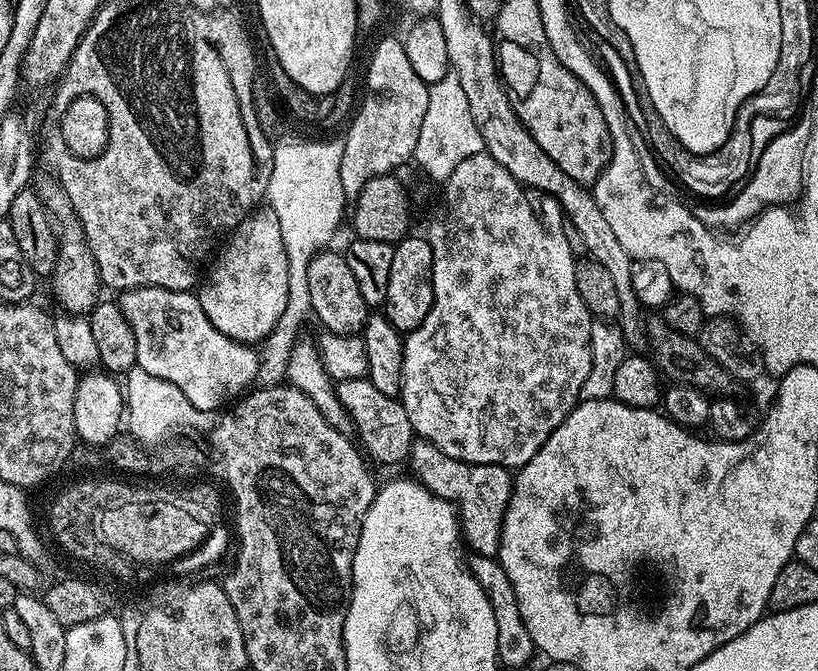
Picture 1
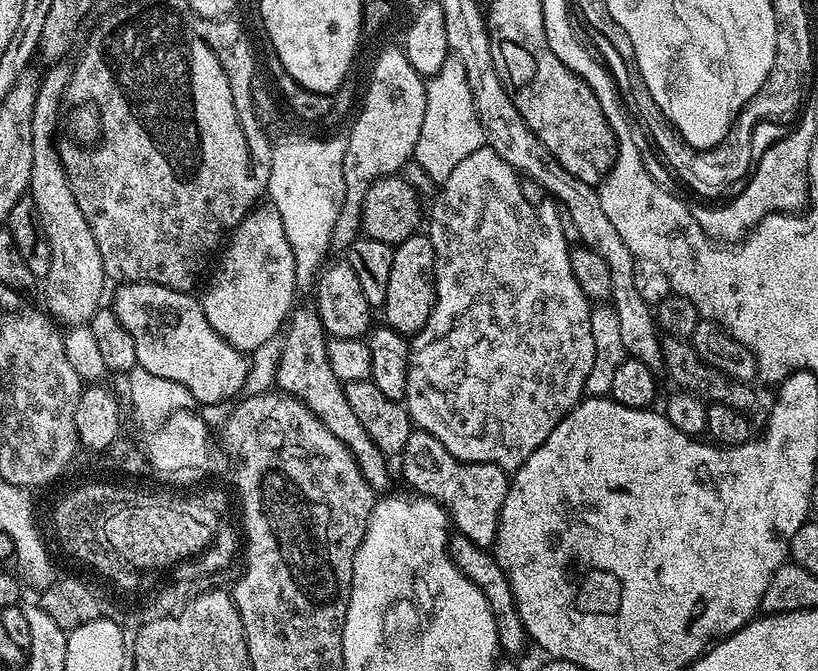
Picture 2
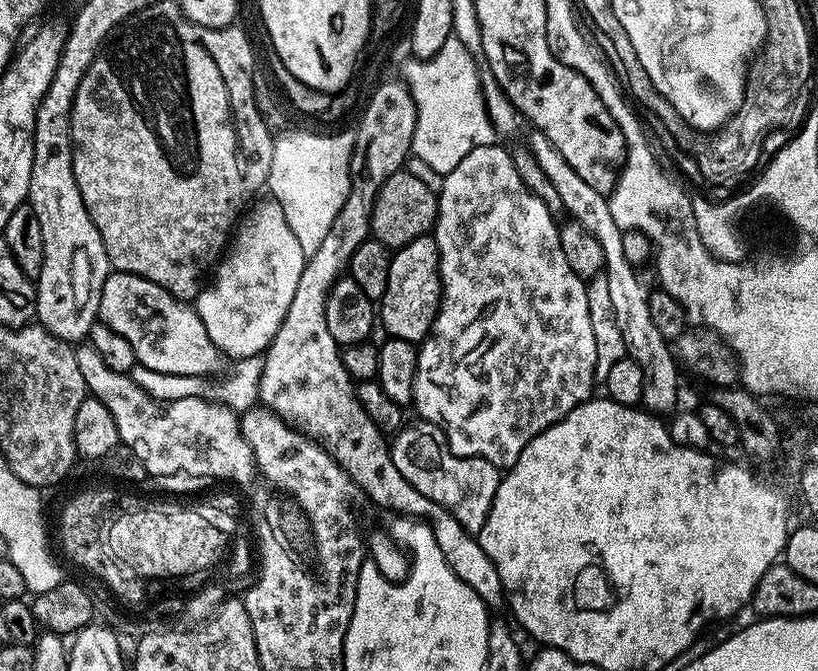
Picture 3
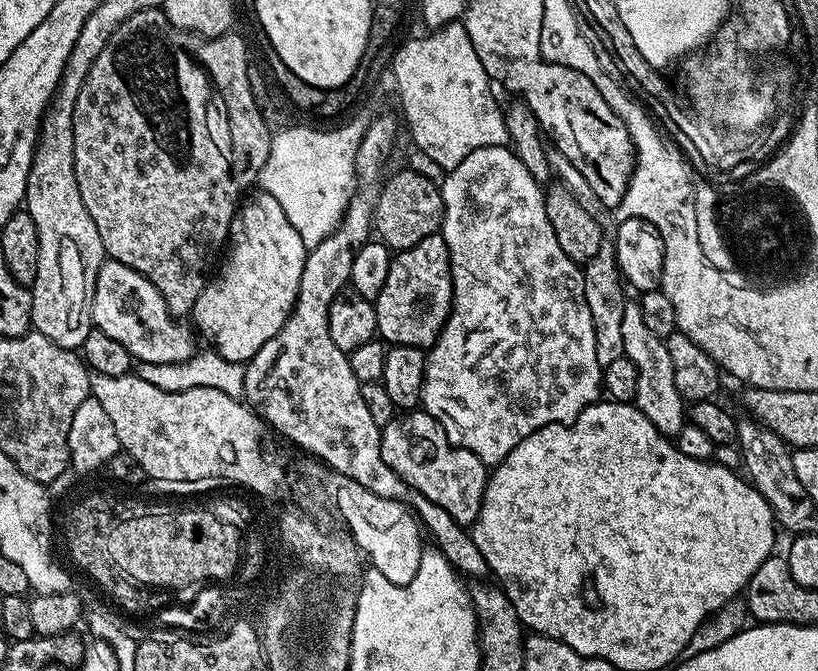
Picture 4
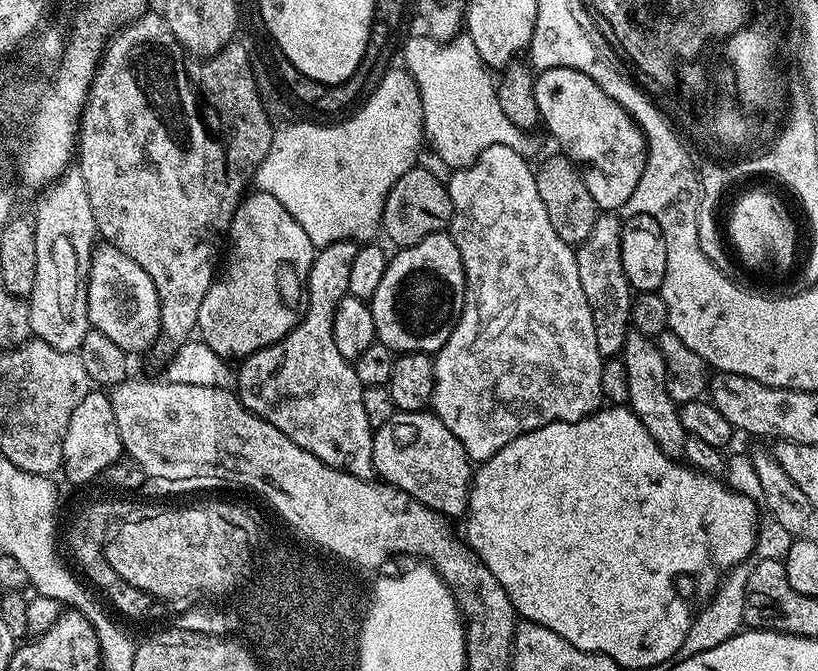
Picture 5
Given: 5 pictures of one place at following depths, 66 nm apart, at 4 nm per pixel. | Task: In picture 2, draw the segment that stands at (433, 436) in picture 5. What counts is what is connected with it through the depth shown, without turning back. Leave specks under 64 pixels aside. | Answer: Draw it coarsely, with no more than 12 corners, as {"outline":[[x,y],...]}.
{"outline":[[413,430],[402,453],[413,493],[437,500],[457,533],[488,550],[494,516],[480,514],[480,484],[497,464],[465,464],[428,432]]}

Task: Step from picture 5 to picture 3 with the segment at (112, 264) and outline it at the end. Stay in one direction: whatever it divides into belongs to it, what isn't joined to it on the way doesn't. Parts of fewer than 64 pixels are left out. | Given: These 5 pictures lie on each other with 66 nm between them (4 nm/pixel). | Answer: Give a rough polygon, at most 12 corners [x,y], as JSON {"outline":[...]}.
{"outline":[[109,271],[99,319],[136,364],[211,377],[221,352],[191,303]]}

